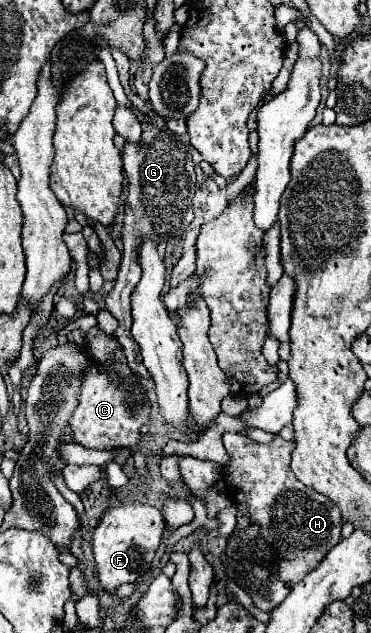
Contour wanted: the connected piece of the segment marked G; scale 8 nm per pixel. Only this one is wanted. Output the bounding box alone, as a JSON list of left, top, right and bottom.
[105,122,199,380]

